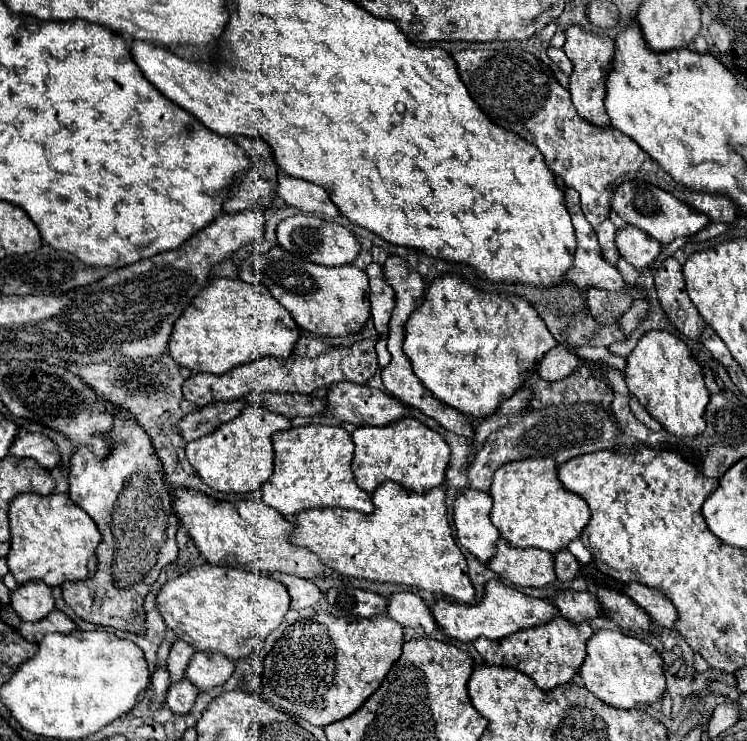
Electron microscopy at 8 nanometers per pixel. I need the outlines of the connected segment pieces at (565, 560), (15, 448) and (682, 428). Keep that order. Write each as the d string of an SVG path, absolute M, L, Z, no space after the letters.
M565 549L565 551L559 551L555 555L555 573L557 573L557 579L567 583L567 581L573 581L579 573L579 563L575 561L575 557L571 557L571 553Z
M25 433L15 439L9 449L15 457L33 457L45 469L55 469L61 465L59 447L43 433Z
M667 331L645 333L627 357L625 381L629 391L667 433L681 439L695 439L703 433L707 425L703 415L709 401L709 391L703 381L701 365L691 357L689 347L677 335Z

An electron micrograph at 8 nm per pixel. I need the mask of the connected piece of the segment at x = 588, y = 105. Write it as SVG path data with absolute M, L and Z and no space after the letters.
M573 25L565 31L567 35L567 43L565 43L565 53L567 57L573 61L573 73L569 77L569 93L571 93L571 101L577 109L577 113L597 125L597 127L609 127L611 121L607 117L607 111L605 111L605 77L609 73L609 69L613 69L613 57L615 57L615 41L609 39L609 37L603 37L603 35L593 35L593 33L587 33L583 31L581 27Z

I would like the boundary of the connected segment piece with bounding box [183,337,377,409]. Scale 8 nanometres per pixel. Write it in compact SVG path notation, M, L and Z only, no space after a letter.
M301 337L287 361L275 357L261 357L253 363L239 365L223 375L197 373L183 383L183 397L195 407L205 407L213 403L227 403L247 397L253 391L277 391L277 393L313 393L317 389L329 389L335 383L367 383L377 371L375 343L363 341L353 347L331 347L321 339Z

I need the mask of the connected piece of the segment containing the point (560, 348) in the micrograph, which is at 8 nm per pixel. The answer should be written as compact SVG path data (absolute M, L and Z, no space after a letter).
M557 341L557 345L543 357L543 361L539 363L539 375L541 375L541 379L545 379L545 381L561 381L561 379L565 379L565 377L569 377L569 375L573 375L573 371L577 369L577 367L581 367L581 365L585 365L589 371L591 371L591 375L595 377L595 379L603 379L601 375L601 369L599 367L595 367L591 361L587 361L587 359L581 359L573 349L569 349L571 345L569 343L565 343L565 341Z

